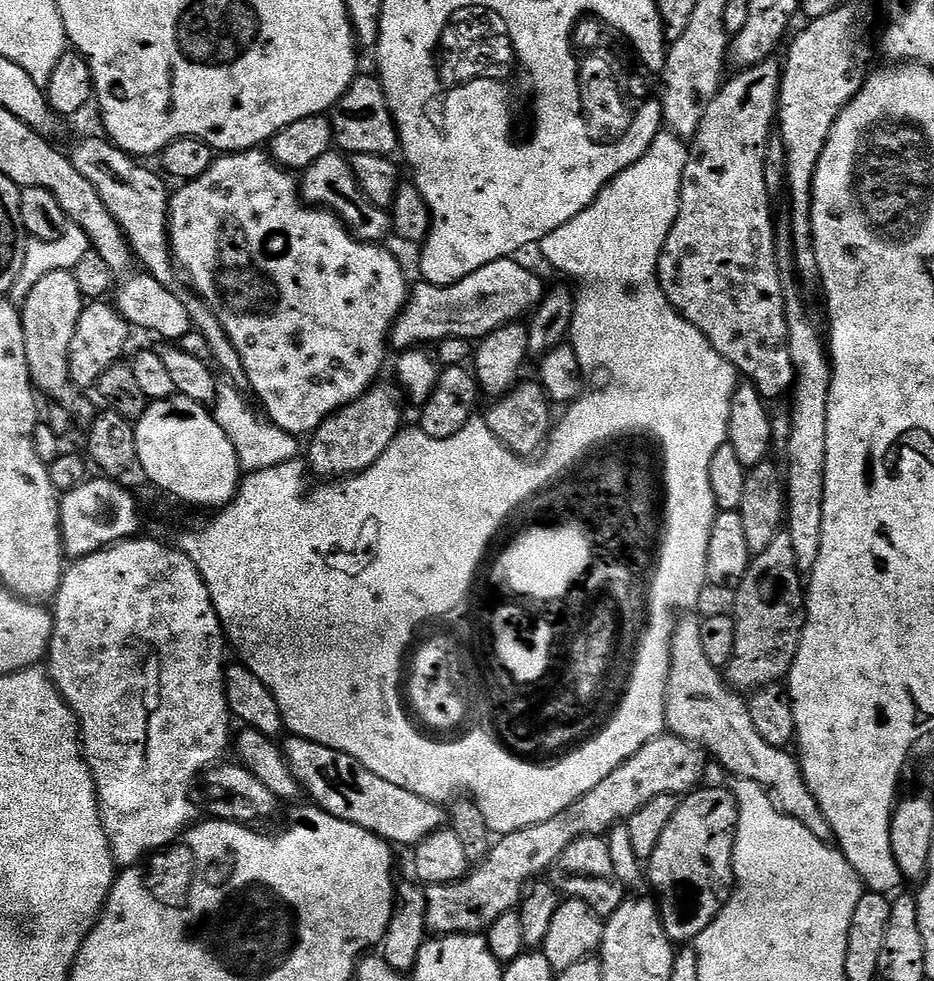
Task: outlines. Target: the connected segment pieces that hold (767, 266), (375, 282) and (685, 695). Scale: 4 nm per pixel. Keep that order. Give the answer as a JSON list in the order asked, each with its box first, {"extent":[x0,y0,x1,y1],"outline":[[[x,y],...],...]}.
[{"extent":[658,59,796,402],"outline":[[[768,59],[758,65],[737,71],[737,76],[725,79],[720,85],[720,93],[710,102],[710,110],[706,110],[706,118],[702,118],[702,126],[698,126],[695,136],[691,137],[688,150],[688,161],[682,174],[682,186],[680,187],[680,209],[678,218],[670,230],[670,234],[664,243],[664,249],[660,255],[660,266],[658,279],[660,288],[666,294],[666,298],[673,304],[677,312],[680,312],[693,326],[700,330],[700,333],[718,350],[726,362],[736,367],[737,373],[747,383],[753,384],[758,394],[765,402],[773,402],[779,396],[787,397],[792,391],[792,385],[796,383],[796,367],[790,358],[790,346],[788,345],[788,326],[786,324],[786,306],[784,297],[785,277],[780,271],[780,263],[776,257],[776,234],[777,229],[772,228],[772,206],[774,200],[768,196],[765,183],[765,163],[768,141],[774,135],[774,121],[778,116],[780,106],[780,77],[782,68],[775,59]]]},{"extent":[168,150,410,437],"outline":[[[245,150],[221,155],[213,159],[206,174],[196,180],[181,183],[177,188],[180,189],[171,193],[168,202],[168,229],[172,235],[172,254],[181,273],[220,319],[234,350],[238,350],[242,358],[242,366],[248,375],[248,388],[256,391],[261,406],[268,411],[267,419],[294,437],[307,437],[319,428],[323,420],[357,400],[381,379],[384,355],[390,352],[389,336],[410,293],[410,281],[408,282],[399,258],[394,253],[387,252],[380,244],[365,244],[364,241],[357,240],[333,212],[306,204],[300,195],[297,177],[281,164],[277,164],[264,150]]]},{"extent":[663,619,832,840],"outline":[[[682,619],[675,625],[672,639],[672,666],[668,675],[668,693],[664,699],[663,723],[671,735],[699,744],[738,780],[758,782],[776,802],[777,808],[790,818],[802,822],[819,840],[832,836],[814,794],[806,786],[800,761],[791,751],[770,746],[762,739],[750,718],[745,697],[726,683],[721,669],[715,668],[702,651],[700,620]]]}]

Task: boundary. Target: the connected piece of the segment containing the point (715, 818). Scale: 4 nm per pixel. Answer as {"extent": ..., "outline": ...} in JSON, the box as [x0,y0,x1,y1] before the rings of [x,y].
{"extent":[646,786,740,945],"outline":[[[701,786],[681,799],[678,814],[670,820],[646,864],[646,880],[656,893],[666,934],[677,945],[694,942],[718,918],[732,896],[736,882],[734,850],[740,803],[727,787]]]}

